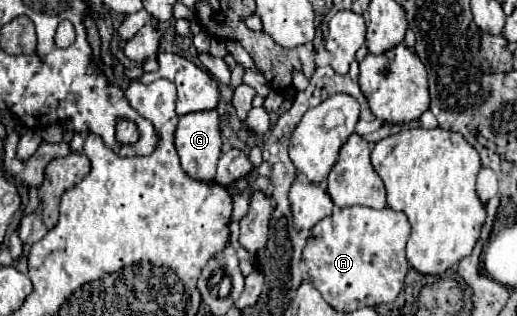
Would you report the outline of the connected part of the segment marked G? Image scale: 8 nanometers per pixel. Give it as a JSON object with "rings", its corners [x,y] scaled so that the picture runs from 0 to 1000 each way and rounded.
{"rings":[[[418,348],[348,367],[340,405],[340,475],[356,544],[379,570],[414,570],[429,462],[422,392]]]}

